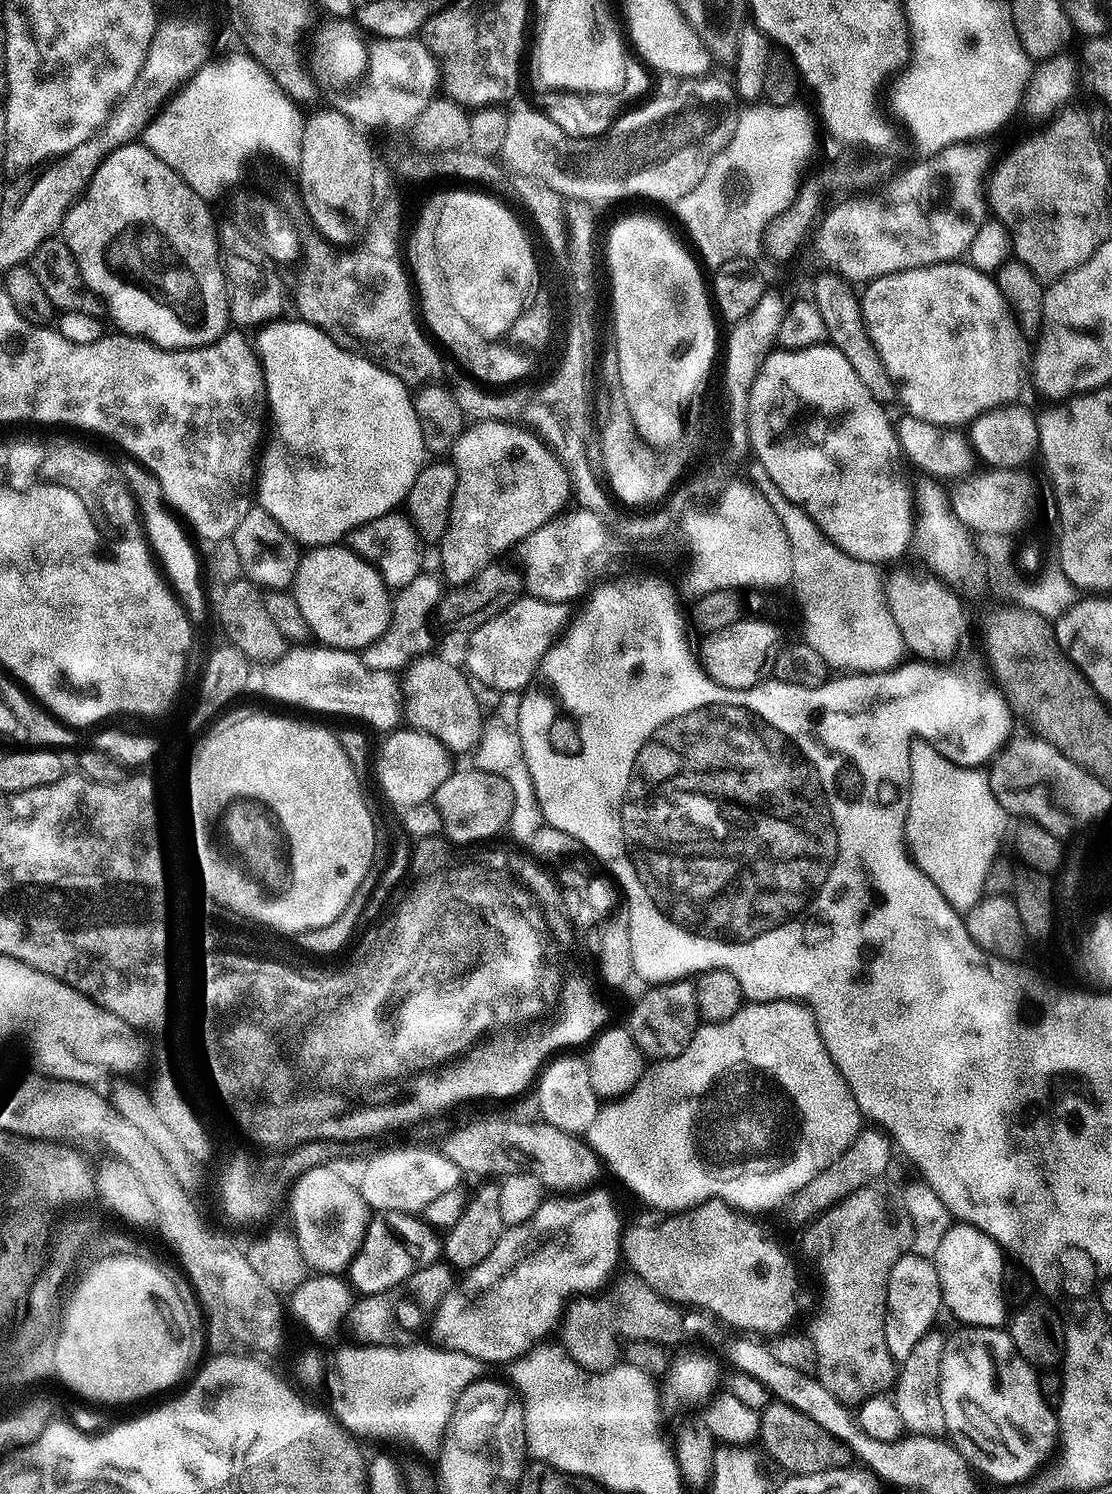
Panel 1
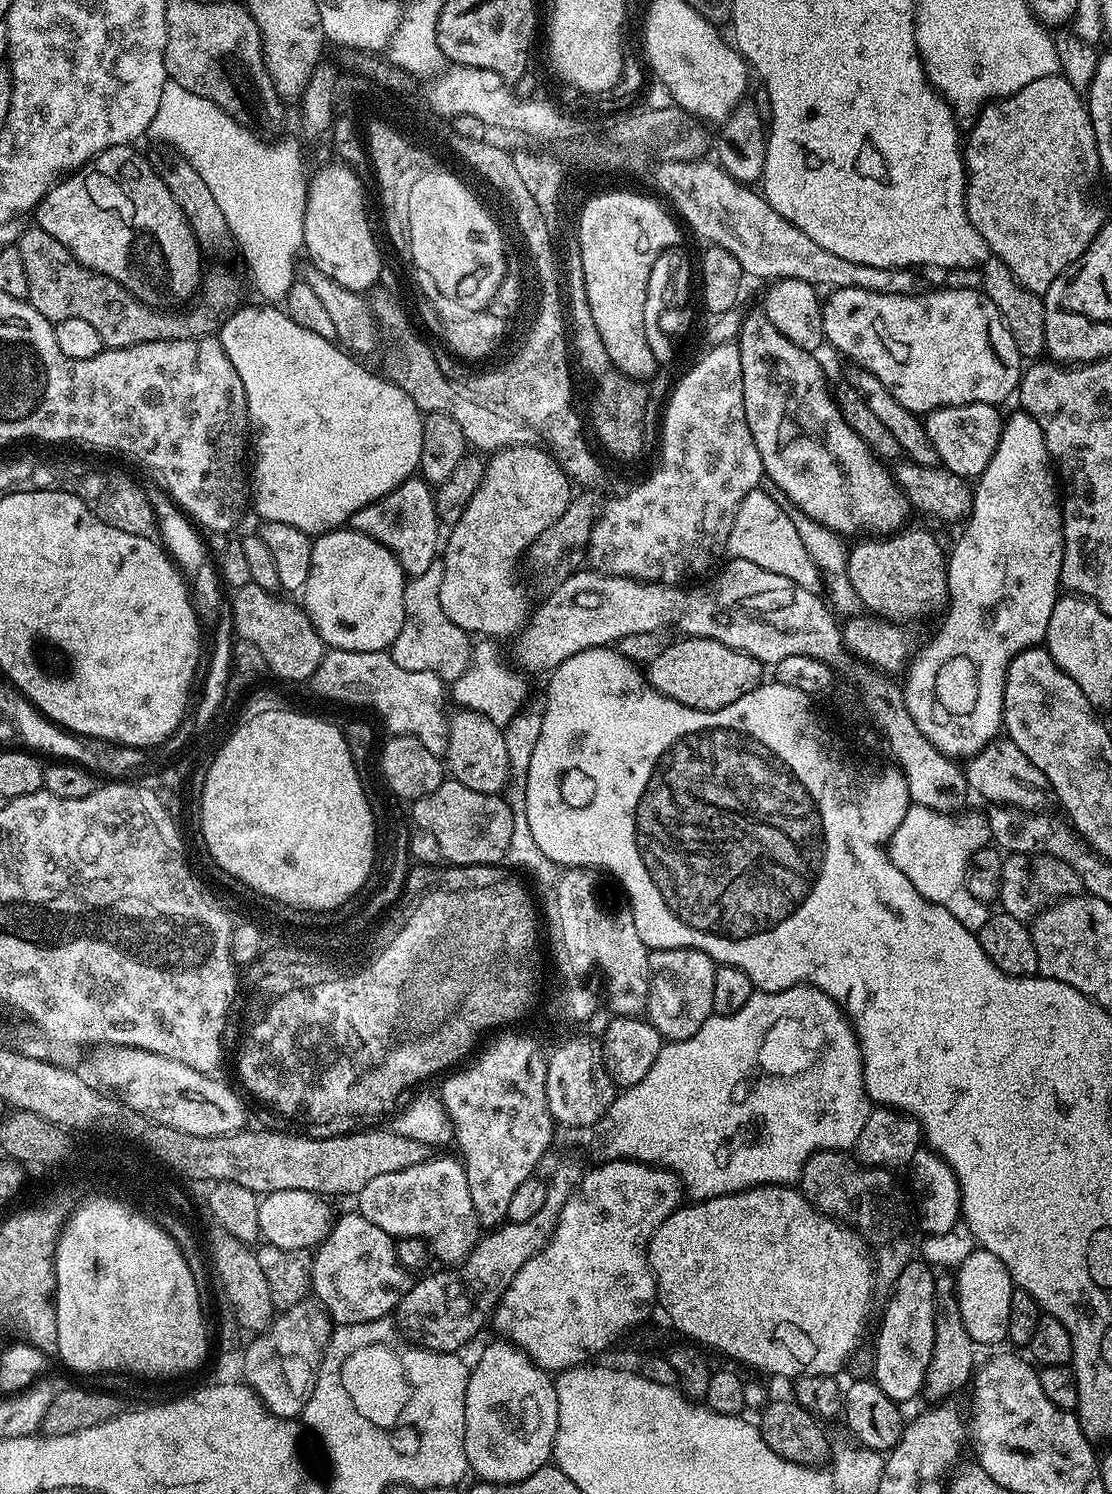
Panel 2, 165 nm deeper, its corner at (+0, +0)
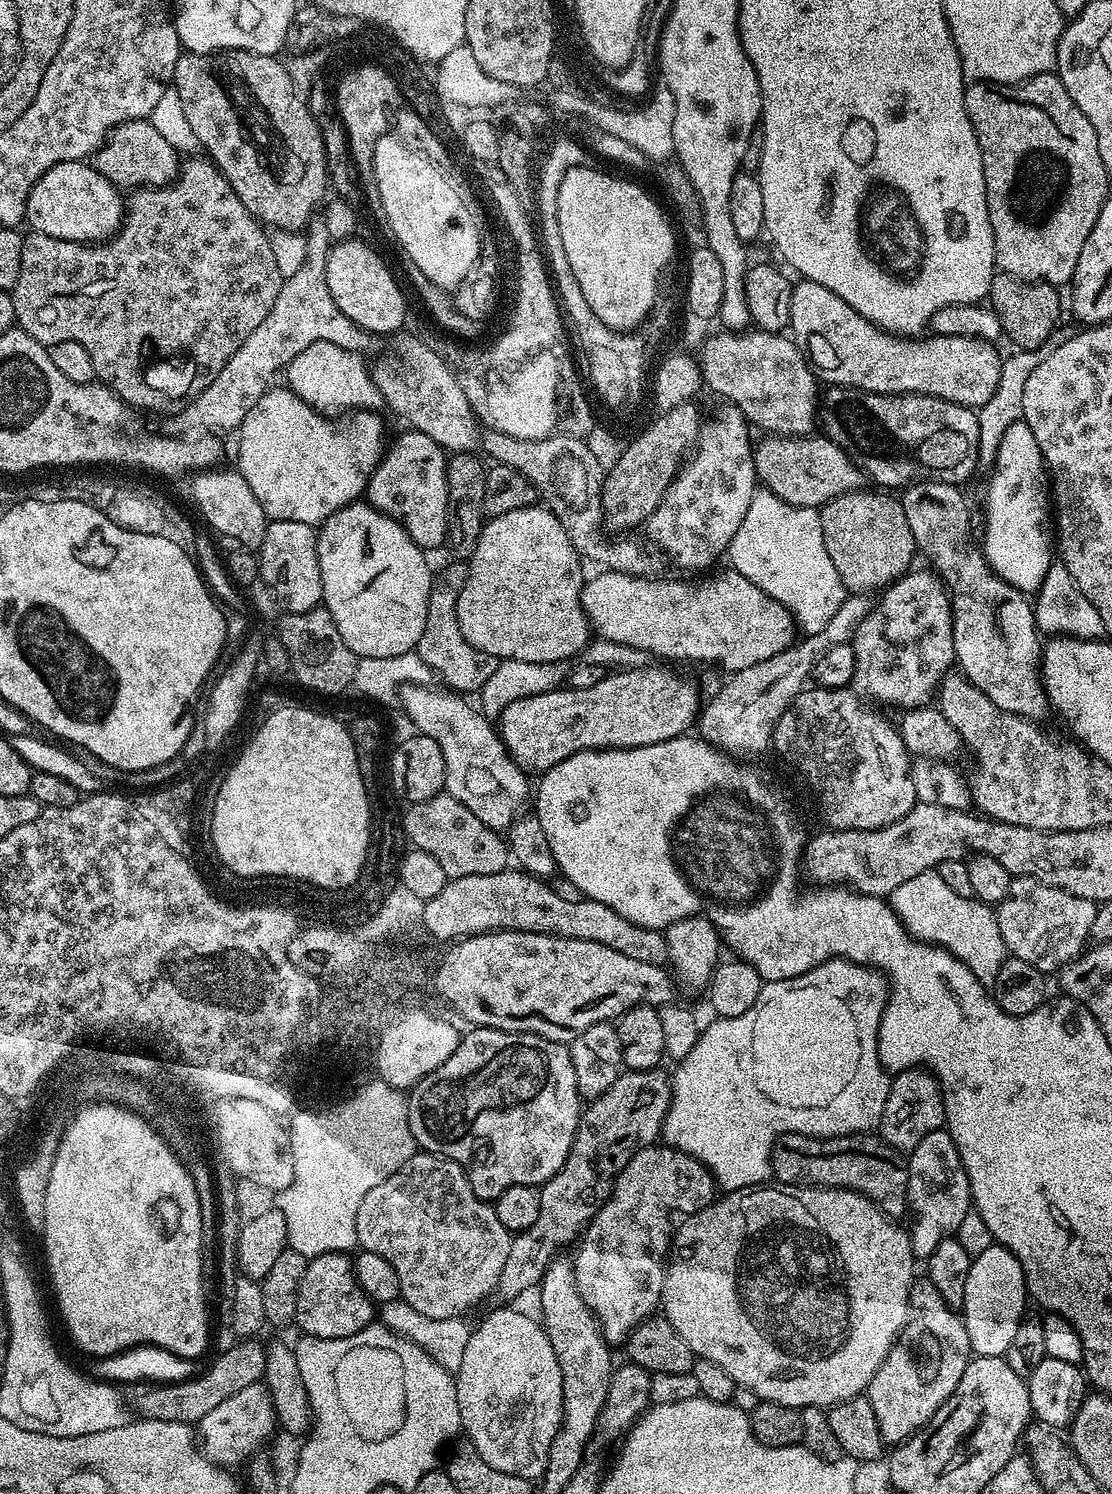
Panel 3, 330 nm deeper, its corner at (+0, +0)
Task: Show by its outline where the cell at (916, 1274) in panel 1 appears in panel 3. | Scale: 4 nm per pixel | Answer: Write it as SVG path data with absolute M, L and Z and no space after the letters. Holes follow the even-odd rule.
M913 1279L908 1294L908 1317L866 1389L883 1443L902 1444L919 1432L954 1392L969 1359L970 1345L963 1319L942 1302L942 1296L934 1290L934 1282Z

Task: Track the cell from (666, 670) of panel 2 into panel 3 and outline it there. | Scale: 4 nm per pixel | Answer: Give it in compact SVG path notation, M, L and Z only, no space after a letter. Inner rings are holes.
M636 666L631 670L616 670L611 673L610 683L612 688L608 688L609 681L607 679L598 682L596 686L589 689L576 689L569 686L561 686L555 688L553 692L543 692L537 696L530 698L522 698L518 702L512 702L510 706L506 706L506 710L500 712L498 717L498 736L502 741L503 747L506 749L507 755L521 769L540 768L539 770L547 770L554 767L558 762L562 762L566 758L570 758L576 752L585 750L599 750L601 748L640 748L644 744L660 744L664 740L677 739L681 734L689 731L688 727L693 727L694 721L698 716L698 704L696 706L696 688L688 680L683 680L680 676L675 676L672 672L667 672L664 668L644 668L645 666Z

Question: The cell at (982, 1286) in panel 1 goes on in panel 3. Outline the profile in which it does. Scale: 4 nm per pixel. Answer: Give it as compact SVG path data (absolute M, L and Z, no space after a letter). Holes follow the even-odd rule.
M993 1242L982 1254L972 1257L972 1265L966 1274L966 1294L962 1319L966 1326L966 1334L971 1351L976 1356L1004 1356L1010 1342L1014 1342L1014 1333L1018 1331L1021 1320L1025 1319L1024 1303L1029 1303L1030 1293L1024 1282L1024 1267L1020 1260L1008 1248Z

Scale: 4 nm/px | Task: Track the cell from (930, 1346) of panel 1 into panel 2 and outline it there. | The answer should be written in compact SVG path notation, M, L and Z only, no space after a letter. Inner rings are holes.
M940 1274L936 1277L936 1297L934 1298L934 1348L930 1358L930 1366L926 1370L924 1379L923 1395L929 1396L929 1401L944 1402L955 1392L960 1392L969 1385L973 1379L974 1369L977 1367L976 1360L977 1345L972 1343L970 1334L966 1334L966 1326L962 1322L962 1310L958 1310L958 1298L956 1297L956 1278L952 1274Z

